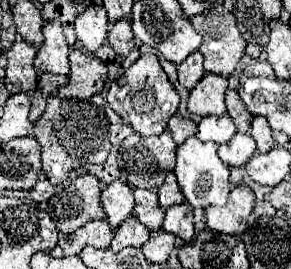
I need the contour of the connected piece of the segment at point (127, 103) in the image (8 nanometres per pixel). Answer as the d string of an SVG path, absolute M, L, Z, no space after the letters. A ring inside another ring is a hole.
M143 54L137 62L133 62L123 76L119 76L115 82L111 82L109 92L107 92L107 100L111 104L111 108L121 116L125 112L129 112L129 120L131 124L139 122L145 124L145 128L139 132L141 136L153 136L153 134L161 134L167 128L167 116L163 114L167 106L171 106L171 114L173 114L173 106L177 110L179 104L179 94L175 90L175 86L169 82L165 70L161 68L159 60L155 54ZM165 106L165 108L161 108ZM155 124L155 126L151 126Z

